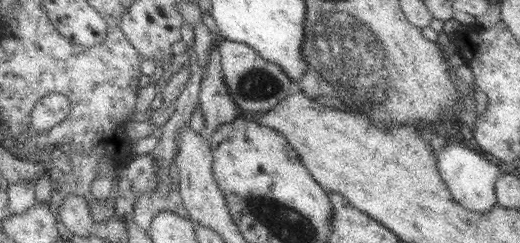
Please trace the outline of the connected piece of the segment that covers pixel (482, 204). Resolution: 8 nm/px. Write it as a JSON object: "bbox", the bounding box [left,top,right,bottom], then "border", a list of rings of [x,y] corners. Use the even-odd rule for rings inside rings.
{"bbox":[435,137,500,213],"border":[[[458,137],[450,139],[443,150],[435,154],[437,158],[438,172],[449,188],[452,196],[462,204],[464,208],[474,212],[485,213],[496,206],[497,196],[495,184],[500,174],[500,168],[492,161],[478,152],[466,147]]]}

